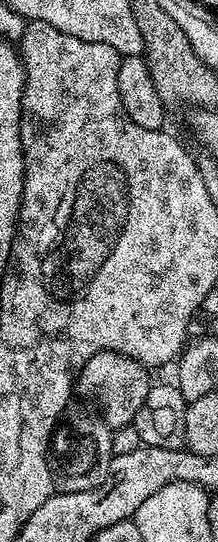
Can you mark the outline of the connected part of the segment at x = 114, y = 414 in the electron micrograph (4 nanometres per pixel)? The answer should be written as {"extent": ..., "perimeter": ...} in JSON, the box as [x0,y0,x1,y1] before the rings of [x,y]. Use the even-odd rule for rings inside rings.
{"extent":[75,349,153,430],"perimeter":[[[102,349],[81,367],[78,377],[75,379],[75,389],[83,397],[96,401],[103,408],[104,426],[112,430],[124,428],[127,425],[135,424],[137,411],[141,411],[142,404],[149,396],[153,384],[152,370],[142,365],[137,359],[133,359],[124,353]]]}

